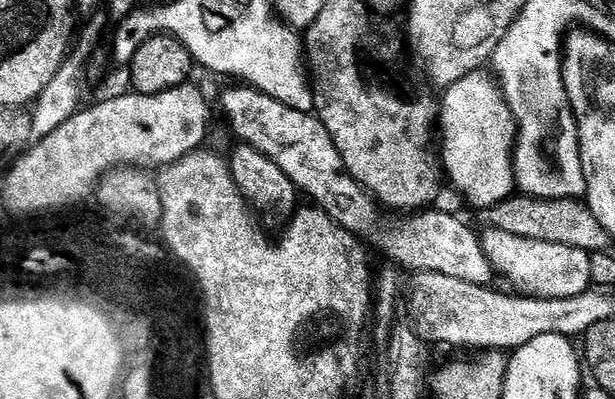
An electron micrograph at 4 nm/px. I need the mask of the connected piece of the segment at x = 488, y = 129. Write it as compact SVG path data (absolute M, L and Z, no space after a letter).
M478 69L447 87L443 91L444 103L439 103L438 106L438 144L440 140L438 154L442 159L443 173L447 181L448 178L452 181L453 188L470 205L480 206L480 208L492 207L499 202L506 201L517 189L513 170L513 150L516 149L517 142L516 118L511 114L499 81L491 73L488 73L489 75L484 73L488 72Z

